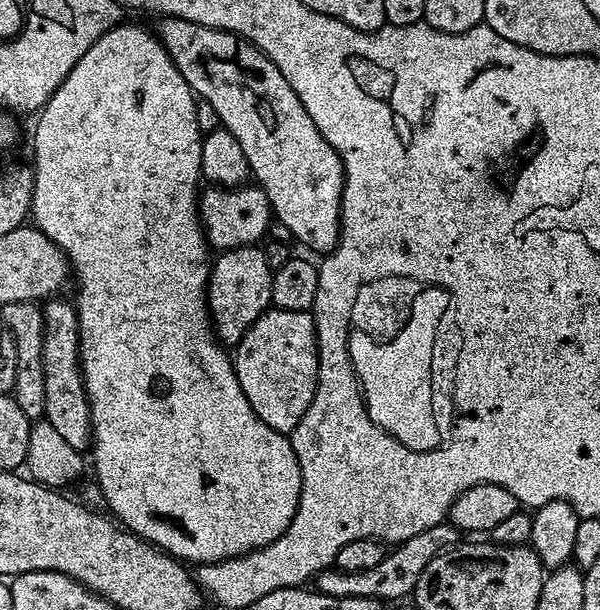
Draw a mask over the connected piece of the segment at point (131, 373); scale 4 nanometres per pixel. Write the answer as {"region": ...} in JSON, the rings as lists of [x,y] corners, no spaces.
{"region":[[[121,24],[103,34],[88,49],[86,56],[74,64],[66,80],[62,80],[44,109],[39,111],[34,161],[36,183],[32,189],[30,218],[36,229],[50,236],[50,240],[64,250],[74,275],[74,286],[76,282],[74,305],[80,321],[80,371],[92,413],[90,462],[96,465],[100,494],[113,510],[111,513],[115,521],[125,530],[131,530],[185,564],[225,562],[227,558],[249,554],[251,550],[278,540],[278,536],[290,528],[290,520],[294,520],[300,503],[302,472],[298,468],[298,456],[292,447],[291,437],[270,428],[270,424],[266,424],[258,412],[250,408],[250,400],[246,400],[246,392],[242,392],[242,384],[238,384],[233,359],[217,338],[212,315],[208,313],[210,247],[198,213],[198,191],[202,186],[202,135],[196,119],[198,99],[155,33],[151,29],[128,25]]]}

